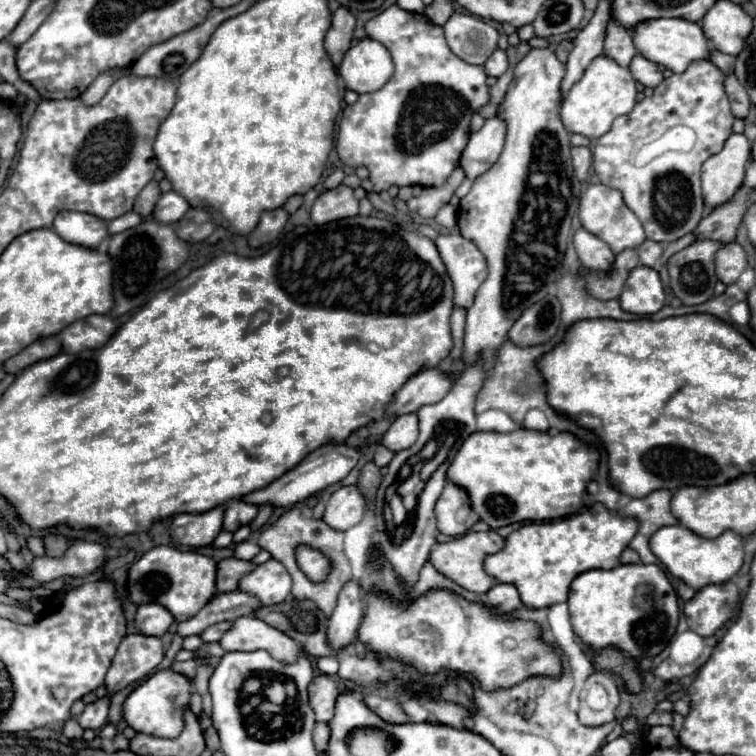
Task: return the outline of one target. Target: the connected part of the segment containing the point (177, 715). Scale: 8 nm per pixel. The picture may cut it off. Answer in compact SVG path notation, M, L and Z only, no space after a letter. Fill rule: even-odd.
M165 669L165 671L157 671L155 675L151 675L145 683L141 683L123 703L123 715L125 721L139 733L151 735L151 737L161 737L161 739L173 739L181 735L181 729L185 727L185 719L183 713L185 709L189 709L189 701L193 695L193 683L189 677L173 671L173 669Z

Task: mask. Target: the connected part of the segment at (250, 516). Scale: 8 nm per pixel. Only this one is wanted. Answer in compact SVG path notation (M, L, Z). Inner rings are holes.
M233 499L225 509L223 527L227 531L237 531L241 525L249 525L257 517L257 511L259 511L257 505L247 503L245 499Z

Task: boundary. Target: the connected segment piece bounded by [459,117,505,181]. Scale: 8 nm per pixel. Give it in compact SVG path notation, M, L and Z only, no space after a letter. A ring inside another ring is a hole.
M499 117L487 119L477 133L471 133L471 139L459 161L467 179L475 181L481 173L485 173L485 169L489 169L489 165L497 163L497 157L503 149L503 139L505 123Z

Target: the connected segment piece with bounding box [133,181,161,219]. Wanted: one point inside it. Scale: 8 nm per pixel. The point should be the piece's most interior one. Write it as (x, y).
(146, 200)

